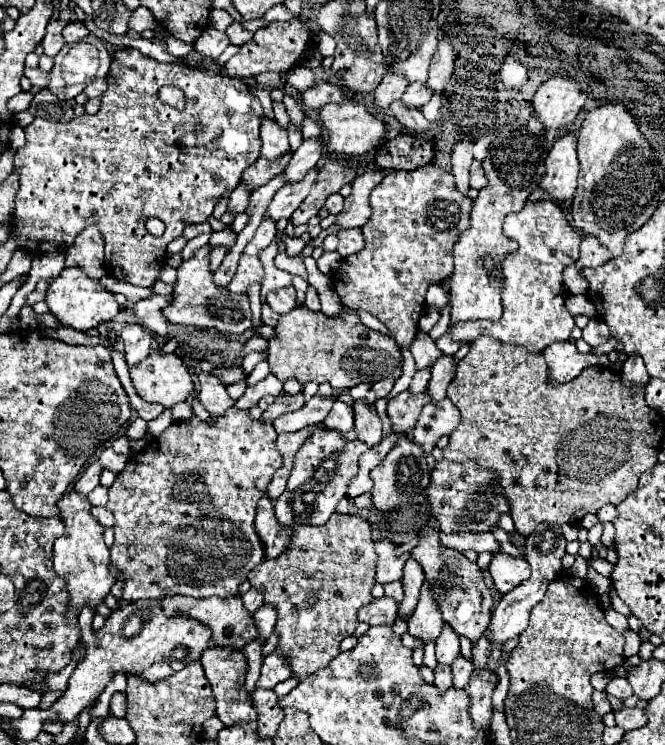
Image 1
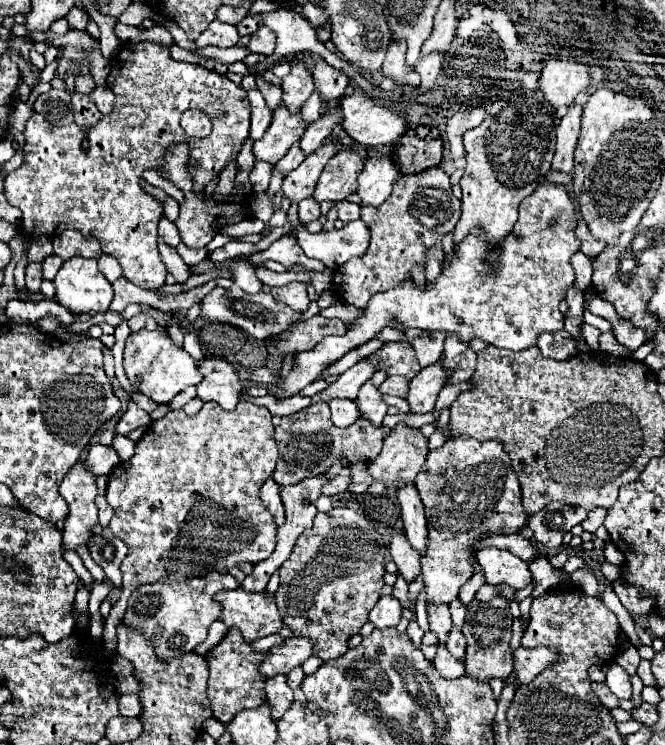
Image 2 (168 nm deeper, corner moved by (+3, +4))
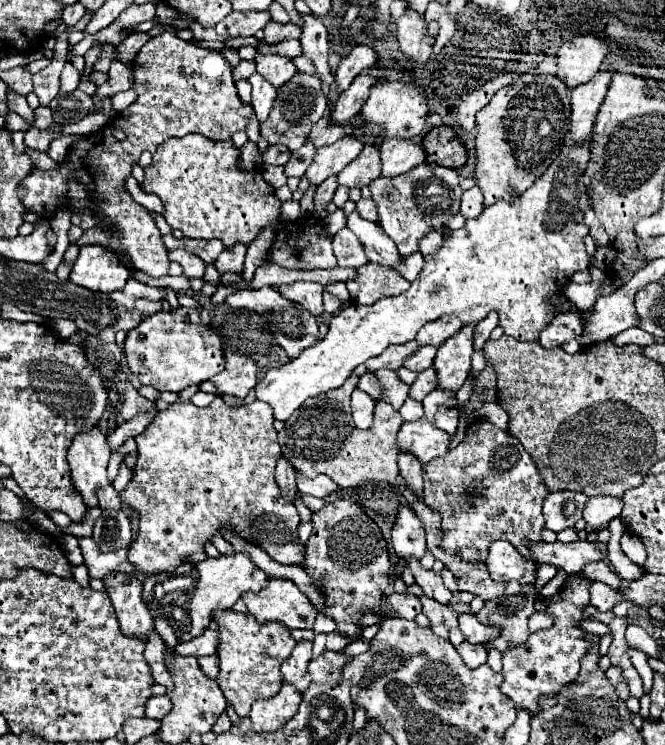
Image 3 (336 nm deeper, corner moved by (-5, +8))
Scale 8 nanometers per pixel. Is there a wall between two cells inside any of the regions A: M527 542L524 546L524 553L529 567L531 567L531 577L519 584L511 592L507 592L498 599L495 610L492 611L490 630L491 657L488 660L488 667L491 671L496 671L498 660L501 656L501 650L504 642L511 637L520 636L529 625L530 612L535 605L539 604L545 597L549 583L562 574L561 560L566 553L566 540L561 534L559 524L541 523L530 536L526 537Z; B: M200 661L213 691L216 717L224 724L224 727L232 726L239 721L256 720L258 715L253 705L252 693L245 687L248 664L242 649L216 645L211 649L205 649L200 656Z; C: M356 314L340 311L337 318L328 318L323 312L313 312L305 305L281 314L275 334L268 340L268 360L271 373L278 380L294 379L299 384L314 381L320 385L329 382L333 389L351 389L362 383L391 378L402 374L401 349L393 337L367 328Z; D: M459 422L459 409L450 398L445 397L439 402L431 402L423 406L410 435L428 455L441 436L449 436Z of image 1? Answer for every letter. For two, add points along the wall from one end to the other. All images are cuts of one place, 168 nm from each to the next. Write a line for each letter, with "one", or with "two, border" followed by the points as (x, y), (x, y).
A: one
B: one
C: one
D: one

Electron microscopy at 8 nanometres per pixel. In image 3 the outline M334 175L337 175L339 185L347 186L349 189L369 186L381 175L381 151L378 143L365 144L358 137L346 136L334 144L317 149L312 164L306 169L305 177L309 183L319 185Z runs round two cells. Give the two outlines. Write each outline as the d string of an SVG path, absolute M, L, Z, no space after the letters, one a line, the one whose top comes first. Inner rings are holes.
M346 136L334 144L317 149L312 164L306 169L305 177L309 183L322 184L329 176L340 174L360 155L364 146L365 143L358 137Z
M378 143L365 144L362 152L355 160L352 160L340 174L337 175L338 184L361 189L369 186L371 182L381 175L381 151Z

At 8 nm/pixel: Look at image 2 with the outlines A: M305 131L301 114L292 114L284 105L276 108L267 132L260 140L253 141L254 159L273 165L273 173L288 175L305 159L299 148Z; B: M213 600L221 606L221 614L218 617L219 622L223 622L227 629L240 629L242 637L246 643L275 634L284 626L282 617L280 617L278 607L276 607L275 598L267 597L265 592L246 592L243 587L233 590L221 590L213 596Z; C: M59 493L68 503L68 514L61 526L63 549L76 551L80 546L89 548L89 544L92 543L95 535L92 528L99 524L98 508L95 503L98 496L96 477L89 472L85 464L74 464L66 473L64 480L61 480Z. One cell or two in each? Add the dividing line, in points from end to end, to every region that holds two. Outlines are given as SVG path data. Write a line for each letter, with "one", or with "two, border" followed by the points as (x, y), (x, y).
A: two, border (298, 142), (296, 141), (277, 162), (272, 164)
B: one
C: one

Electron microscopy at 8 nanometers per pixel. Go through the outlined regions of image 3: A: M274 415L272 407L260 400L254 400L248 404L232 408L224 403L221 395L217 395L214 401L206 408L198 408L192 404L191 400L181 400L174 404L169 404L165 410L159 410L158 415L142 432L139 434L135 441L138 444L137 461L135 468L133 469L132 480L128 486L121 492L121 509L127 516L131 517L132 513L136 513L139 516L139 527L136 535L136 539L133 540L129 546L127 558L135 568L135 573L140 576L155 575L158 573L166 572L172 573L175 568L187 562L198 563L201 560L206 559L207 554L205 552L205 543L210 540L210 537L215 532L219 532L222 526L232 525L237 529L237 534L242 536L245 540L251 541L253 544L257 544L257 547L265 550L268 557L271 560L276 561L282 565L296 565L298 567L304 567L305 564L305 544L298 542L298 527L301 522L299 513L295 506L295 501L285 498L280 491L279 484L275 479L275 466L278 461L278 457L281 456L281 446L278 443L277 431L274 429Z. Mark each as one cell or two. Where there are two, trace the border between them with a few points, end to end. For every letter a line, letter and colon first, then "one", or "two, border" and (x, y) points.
A: one

